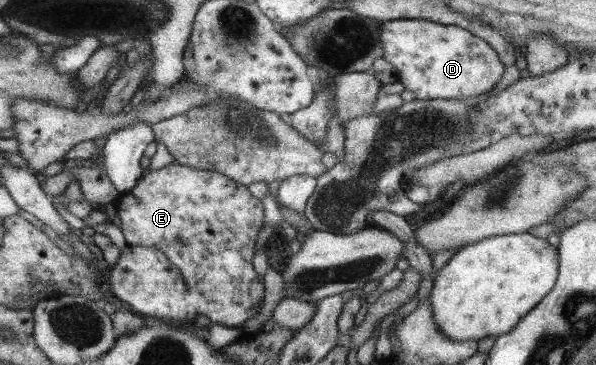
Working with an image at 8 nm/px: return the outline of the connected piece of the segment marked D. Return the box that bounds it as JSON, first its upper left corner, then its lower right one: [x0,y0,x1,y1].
[378,19,506,99]

